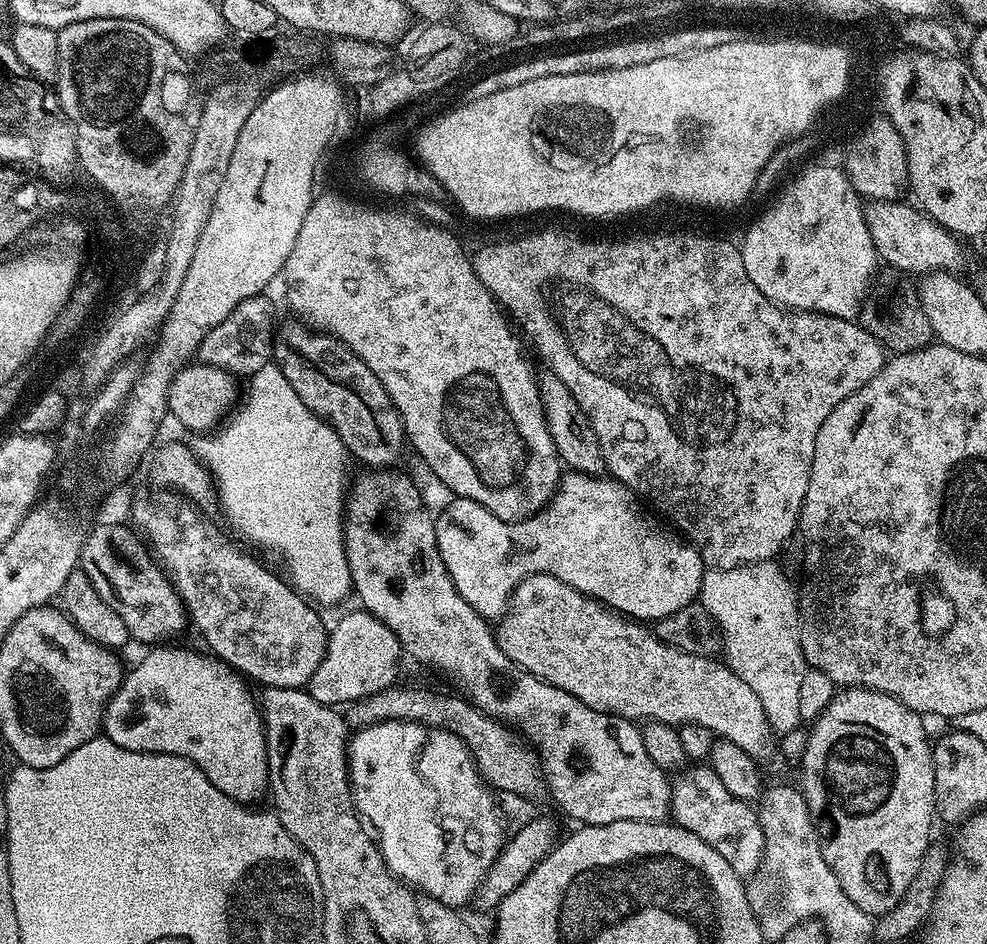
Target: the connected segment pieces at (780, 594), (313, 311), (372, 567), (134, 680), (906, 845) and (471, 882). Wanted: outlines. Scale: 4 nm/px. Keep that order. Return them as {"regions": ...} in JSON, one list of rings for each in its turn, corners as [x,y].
{"regions":[[[[774,560],[743,564],[730,570],[707,569],[700,587],[700,603],[716,623],[724,662],[758,696],[769,727],[779,735],[799,727],[799,684],[808,667],[801,650],[798,594]]],[[[317,195],[306,214],[306,222],[302,222],[302,230],[298,230],[298,242],[294,242],[290,258],[286,258],[282,280],[288,283],[288,300],[297,312],[293,313],[307,321],[315,331],[326,332],[345,344],[374,372],[374,378],[382,382],[386,394],[390,396],[400,415],[411,451],[413,448],[424,459],[425,466],[452,491],[453,497],[470,498],[482,505],[488,511],[488,515],[509,522],[525,520],[547,504],[560,483],[562,465],[550,438],[550,430],[546,426],[537,373],[532,373],[532,368],[520,349],[521,337],[514,331],[509,317],[502,311],[496,299],[488,293],[486,286],[482,286],[472,269],[469,253],[464,253],[463,246],[450,233],[443,232],[432,224],[423,224],[412,216],[403,216],[400,212],[379,212],[376,208],[363,208],[344,196]]],[[[400,470],[365,471],[365,476],[358,477],[353,484],[351,481],[346,492],[344,549],[354,596],[361,600],[363,610],[393,632],[405,653],[409,652],[418,663],[441,672],[456,687],[453,689],[478,711],[515,726],[525,737],[532,736],[530,744],[540,765],[547,795],[550,800],[552,796],[553,802],[570,819],[577,820],[577,825],[627,820],[667,821],[672,806],[672,787],[665,769],[658,767],[646,754],[641,729],[631,720],[586,706],[586,702],[574,698],[574,694],[550,686],[502,654],[489,621],[460,597],[442,562],[434,516],[428,513],[423,494],[410,477],[396,471]]],[[[156,646],[148,652],[136,664],[136,669],[129,671],[121,682],[120,688],[110,698],[110,702],[104,708],[104,722],[102,725],[103,735],[108,735],[107,743],[114,748],[122,750],[134,750],[135,752],[161,752],[162,754],[170,754],[171,756],[185,756],[190,762],[194,762],[194,766],[198,766],[198,770],[202,770],[202,774],[206,774],[206,778],[210,778],[210,782],[214,782],[214,786],[218,786],[218,790],[222,790],[222,794],[226,794],[231,800],[236,800],[242,805],[255,805],[255,800],[265,799],[268,787],[268,747],[264,741],[264,721],[260,718],[260,710],[258,707],[257,697],[254,692],[247,688],[249,685],[245,683],[239,672],[234,668],[228,667],[223,660],[217,660],[211,654],[205,654],[203,651],[190,652],[188,650],[180,650],[178,648],[168,648],[172,646]]],[[[844,688],[837,691],[822,714],[817,720],[811,721],[807,729],[805,752],[801,754],[798,763],[800,769],[800,781],[798,787],[804,794],[804,801],[808,807],[808,813],[812,819],[812,825],[820,836],[820,849],[822,858],[826,858],[826,866],[834,870],[834,878],[846,890],[846,898],[858,906],[866,915],[879,918],[889,912],[900,901],[902,894],[906,894],[906,886],[914,882],[914,874],[922,866],[925,856],[928,855],[932,836],[932,820],[936,816],[936,803],[934,802],[934,762],[932,761],[932,744],[928,740],[928,732],[924,729],[925,721],[921,713],[907,708],[902,702],[898,702],[890,694],[875,692],[872,688]]],[[[384,720],[378,721],[376,724],[366,724],[359,730],[353,731],[348,742],[347,756],[348,782],[352,786],[352,803],[355,804],[357,813],[359,813],[359,815],[366,821],[367,827],[374,833],[374,839],[380,849],[380,853],[384,859],[384,864],[390,869],[390,871],[392,871],[393,876],[395,876],[397,880],[407,885],[409,889],[415,890],[417,893],[419,893],[418,891],[424,892],[420,894],[423,894],[425,897],[427,897],[427,899],[437,900],[448,908],[454,908],[457,910],[463,909],[463,904],[468,904],[469,901],[471,901],[476,895],[476,891],[482,884],[485,874],[487,874],[487,871],[490,870],[491,864],[498,858],[500,852],[503,851],[506,843],[506,833],[504,834],[504,812],[499,808],[498,805],[496,805],[497,793],[493,791],[488,781],[485,780],[484,777],[480,775],[480,772],[476,769],[476,763],[472,761],[472,755],[470,754],[468,747],[465,746],[460,738],[454,734],[450,734],[446,730],[442,730],[441,728],[431,728],[429,725],[419,724],[419,722],[412,720]]]]}

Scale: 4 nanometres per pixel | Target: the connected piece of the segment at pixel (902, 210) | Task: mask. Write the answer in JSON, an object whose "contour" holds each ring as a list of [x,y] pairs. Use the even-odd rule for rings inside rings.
{"contour":[[[873,200],[865,207],[864,221],[870,230],[870,238],[876,247],[877,257],[883,263],[885,260],[888,263],[885,265],[889,269],[900,274],[959,273],[959,268],[964,264],[961,237],[945,230],[919,207],[904,203],[900,200]]]}

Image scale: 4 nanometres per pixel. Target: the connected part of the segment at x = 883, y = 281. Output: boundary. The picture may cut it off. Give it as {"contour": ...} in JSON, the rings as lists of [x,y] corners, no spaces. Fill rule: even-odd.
{"contour":[[[892,270],[881,271],[878,283],[874,288],[874,294],[865,299],[864,307],[861,308],[858,317],[860,327],[865,328],[875,340],[879,340],[885,349],[892,354],[913,352],[926,347],[934,340],[930,322],[926,322],[926,314],[922,314],[919,291],[908,280],[911,279],[901,278]]]}

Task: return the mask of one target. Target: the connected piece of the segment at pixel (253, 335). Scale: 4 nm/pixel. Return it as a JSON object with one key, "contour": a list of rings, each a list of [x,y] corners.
{"contour":[[[261,294],[246,298],[246,302],[234,309],[230,318],[226,318],[226,322],[218,322],[218,326],[214,326],[214,330],[202,338],[196,350],[199,363],[221,368],[237,378],[251,378],[268,365],[273,359],[272,345],[278,319],[276,320],[276,312],[266,297],[267,295]]]}

